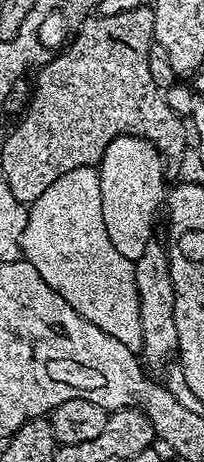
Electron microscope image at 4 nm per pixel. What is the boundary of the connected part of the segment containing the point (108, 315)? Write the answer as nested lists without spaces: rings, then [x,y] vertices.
[[[98,167],[69,170],[69,174],[61,174],[37,202],[29,208],[47,208],[47,248],[55,248],[55,284],[57,289],[63,288],[61,294],[67,296],[85,296],[85,308],[78,308],[77,314],[93,326],[105,330],[105,334],[113,334],[117,342],[125,342],[125,346],[136,350],[142,349],[141,310],[139,295],[135,281],[135,266],[126,260],[109,242],[109,230],[105,230],[105,214],[101,214],[101,178]]]

